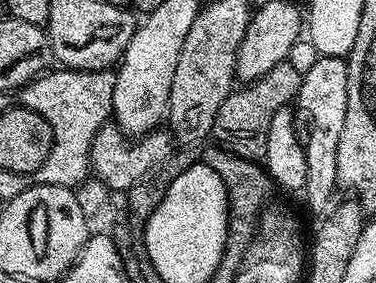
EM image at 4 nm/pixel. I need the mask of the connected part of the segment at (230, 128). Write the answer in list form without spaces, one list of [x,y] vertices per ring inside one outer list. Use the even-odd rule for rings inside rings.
[[[287,60],[276,64],[272,72],[260,76],[256,81],[245,83],[241,87],[243,90],[235,89],[224,100],[224,104],[220,104],[220,112],[216,112],[212,131],[213,141],[225,150],[231,150],[233,154],[255,160],[265,159],[268,128],[272,128],[272,116],[276,116],[276,112],[287,109],[297,99],[302,76],[303,71],[297,70]]]

